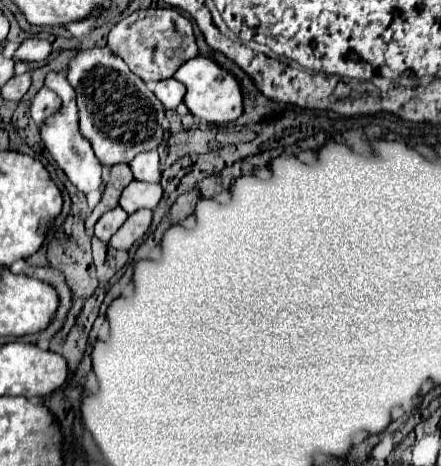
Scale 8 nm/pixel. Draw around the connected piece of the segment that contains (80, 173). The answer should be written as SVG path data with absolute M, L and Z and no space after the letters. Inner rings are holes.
M49 72L45 76L45 86L49 90L53 90L61 102L63 108L59 114L51 116L45 126L41 126L41 138L45 148L49 150L49 154L53 156L53 160L59 164L59 168L67 174L67 178L81 190L81 192L91 192L91 190L99 190L101 188L101 164L99 160L93 156L91 144L87 140L83 140L81 132L79 132L79 116L77 116L77 106L75 106L75 92L71 88L71 84L67 82L65 74L61 72Z

